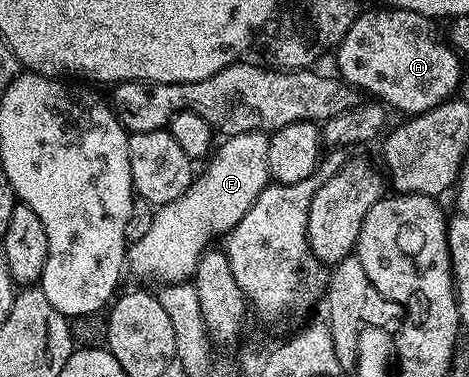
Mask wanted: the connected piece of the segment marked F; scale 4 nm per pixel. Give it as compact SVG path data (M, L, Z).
M241 133L226 137L213 150L212 156L205 162L203 173L199 172L190 182L188 191L180 199L172 199L172 203L159 205L153 210L154 218L150 221L150 229L146 229L138 237L138 242L128 249L128 269L142 281L158 281L159 286L186 283L195 276L197 264L206 249L211 248L213 237L225 238L238 226L240 219L248 215L252 203L271 184L268 167L268 145L270 138L265 133Z

